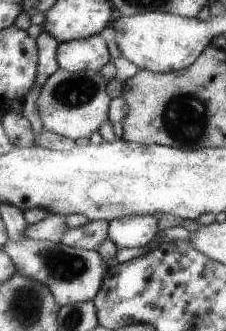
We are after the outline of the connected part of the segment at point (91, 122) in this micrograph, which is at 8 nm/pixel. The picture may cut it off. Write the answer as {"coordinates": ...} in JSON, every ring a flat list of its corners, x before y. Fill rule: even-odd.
{"coordinates":[[58,69,45,83,38,98,43,128,69,139,90,138,103,124,110,122,110,94,100,71,65,71]]}

